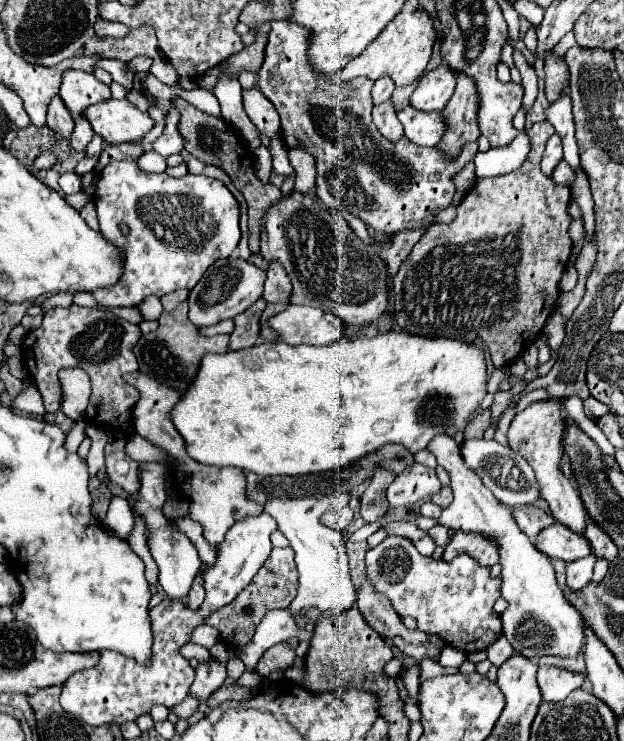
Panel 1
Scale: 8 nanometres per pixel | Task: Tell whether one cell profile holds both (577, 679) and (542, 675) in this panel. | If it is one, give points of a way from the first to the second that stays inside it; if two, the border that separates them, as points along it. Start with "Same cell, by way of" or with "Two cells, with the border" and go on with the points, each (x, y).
Same cell, by way of (551, 679)

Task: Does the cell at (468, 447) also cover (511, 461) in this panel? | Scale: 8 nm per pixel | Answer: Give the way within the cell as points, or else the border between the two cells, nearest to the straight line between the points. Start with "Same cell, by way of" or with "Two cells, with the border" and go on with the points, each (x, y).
Same cell, by way of (492, 447)

